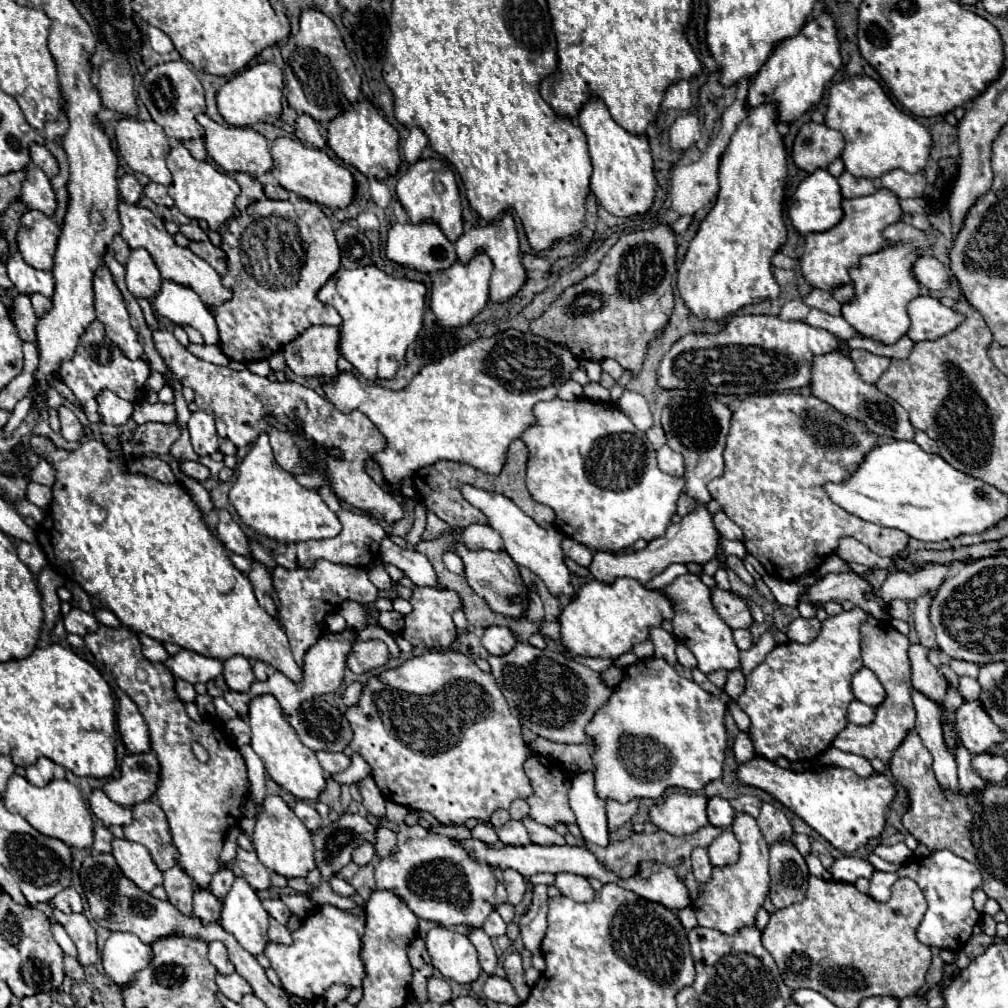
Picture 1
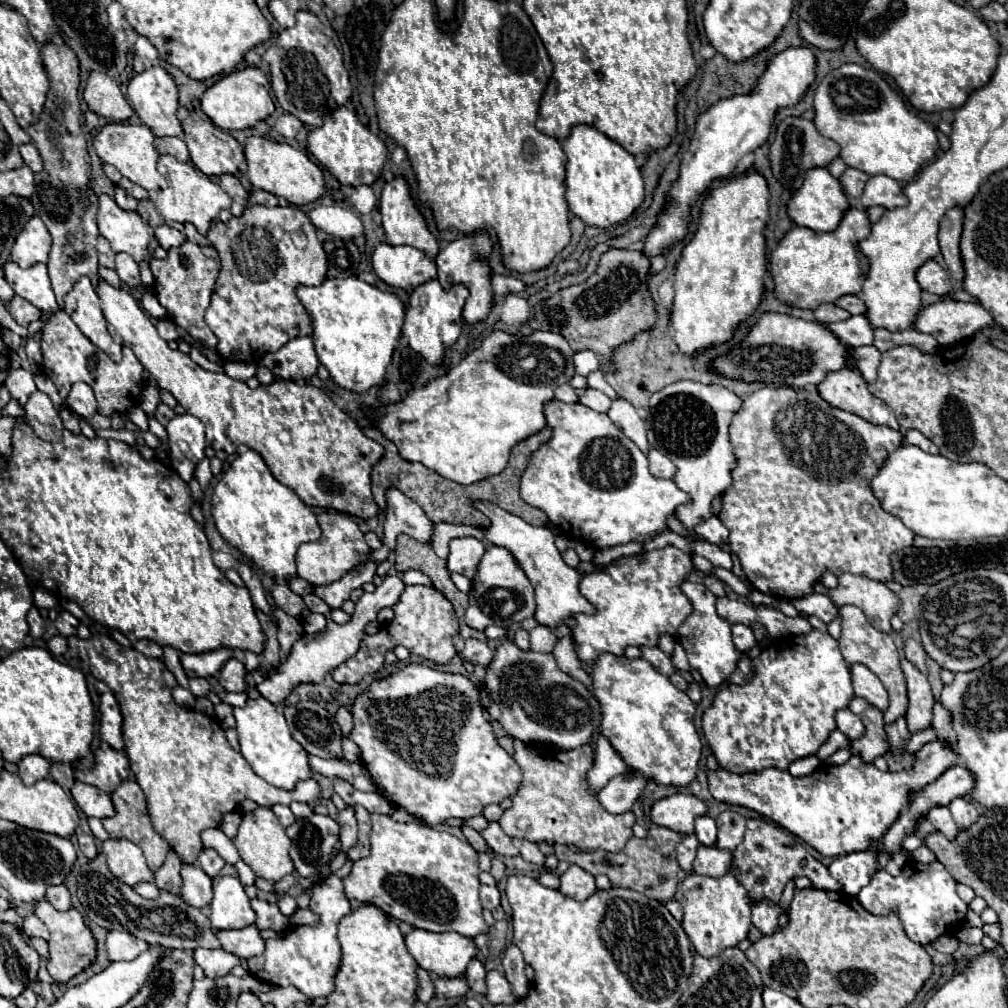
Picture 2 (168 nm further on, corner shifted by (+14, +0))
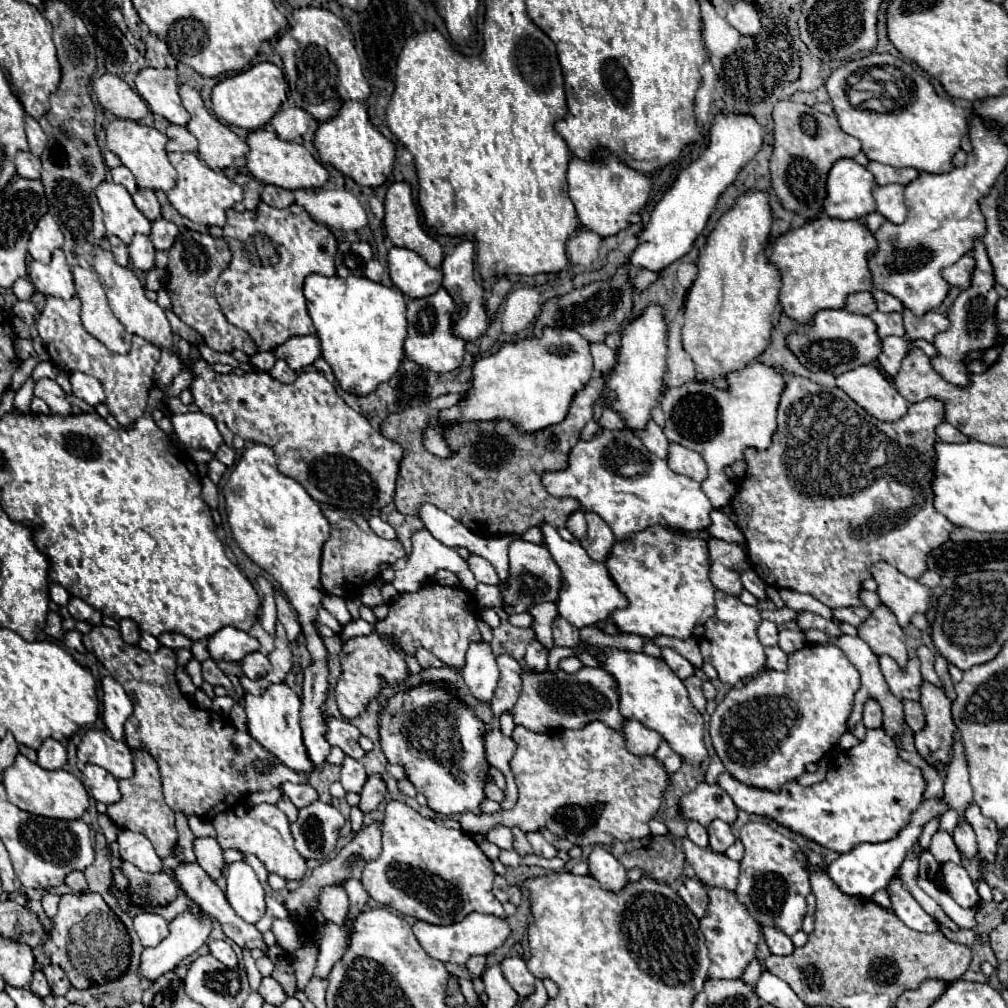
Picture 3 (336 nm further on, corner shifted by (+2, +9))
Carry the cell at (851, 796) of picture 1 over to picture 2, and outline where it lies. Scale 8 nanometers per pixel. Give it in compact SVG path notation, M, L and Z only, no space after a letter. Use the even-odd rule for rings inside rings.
M937 738L927 742L917 752L913 770L901 774L881 772L873 764L863 764L857 756L851 756L841 766L823 764L813 774L803 778L795 778L789 772L777 768L745 772L745 776L717 768L709 770L707 776L709 792L715 800L757 810L759 814L803 838L823 856L843 856L849 852L867 850L871 840L881 840L907 804L909 790L925 788L947 768L959 762L961 756L957 748L953 748L949 740Z

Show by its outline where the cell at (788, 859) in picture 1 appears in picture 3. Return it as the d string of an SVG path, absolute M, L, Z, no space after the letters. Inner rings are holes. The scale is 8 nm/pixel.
M765 927L763 937L765 937L765 943L773 955L791 955L795 949L791 939L773 927Z

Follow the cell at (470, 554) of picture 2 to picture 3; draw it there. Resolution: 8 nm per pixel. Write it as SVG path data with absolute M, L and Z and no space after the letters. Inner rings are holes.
M471 555L469 561L467 561L467 565L469 565L469 569L473 571L473 575L475 575L475 579L477 579L479 583L485 583L485 585L499 585L499 577L497 577L493 565L491 565L489 561L485 561L483 557Z

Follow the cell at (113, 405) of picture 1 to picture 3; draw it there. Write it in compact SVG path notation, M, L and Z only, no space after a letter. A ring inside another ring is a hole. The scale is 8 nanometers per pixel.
M77 371L77 373L69 375L69 381L71 381L71 387L73 387L73 395L79 397L81 401L85 401L89 405L97 405L97 403L105 401L103 387L95 377Z

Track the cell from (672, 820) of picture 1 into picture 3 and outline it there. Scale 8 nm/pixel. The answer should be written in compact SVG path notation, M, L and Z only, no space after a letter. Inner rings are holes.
M699 783L695 791L681 797L681 811L685 819L695 819L701 825L709 827L713 819L721 819L729 825L737 819L737 805L733 799L719 787L709 783Z

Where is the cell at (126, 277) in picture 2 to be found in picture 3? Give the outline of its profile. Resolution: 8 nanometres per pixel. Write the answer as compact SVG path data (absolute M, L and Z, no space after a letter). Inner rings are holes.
M137 233L129 245L129 257L133 261L133 265L137 269L143 269L143 271L149 271L153 267L153 261L155 261L155 249L149 241L147 235L141 235Z

